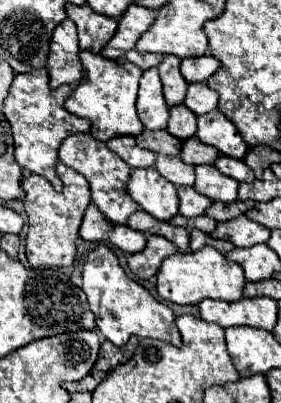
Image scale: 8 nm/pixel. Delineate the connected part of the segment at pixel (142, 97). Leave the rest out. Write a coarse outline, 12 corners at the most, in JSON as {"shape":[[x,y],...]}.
{"shape":[[157,68],[141,76],[137,114],[145,130],[163,130],[169,106]]}

